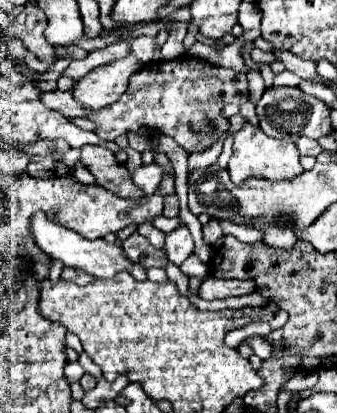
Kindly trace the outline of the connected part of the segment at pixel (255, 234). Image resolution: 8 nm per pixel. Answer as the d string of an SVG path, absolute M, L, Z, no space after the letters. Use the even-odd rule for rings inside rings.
M223 220L221 228L223 228L225 234L231 234L231 236L239 238L241 242L257 242L257 240L261 240L261 232L255 230L251 224L233 224L229 220Z

